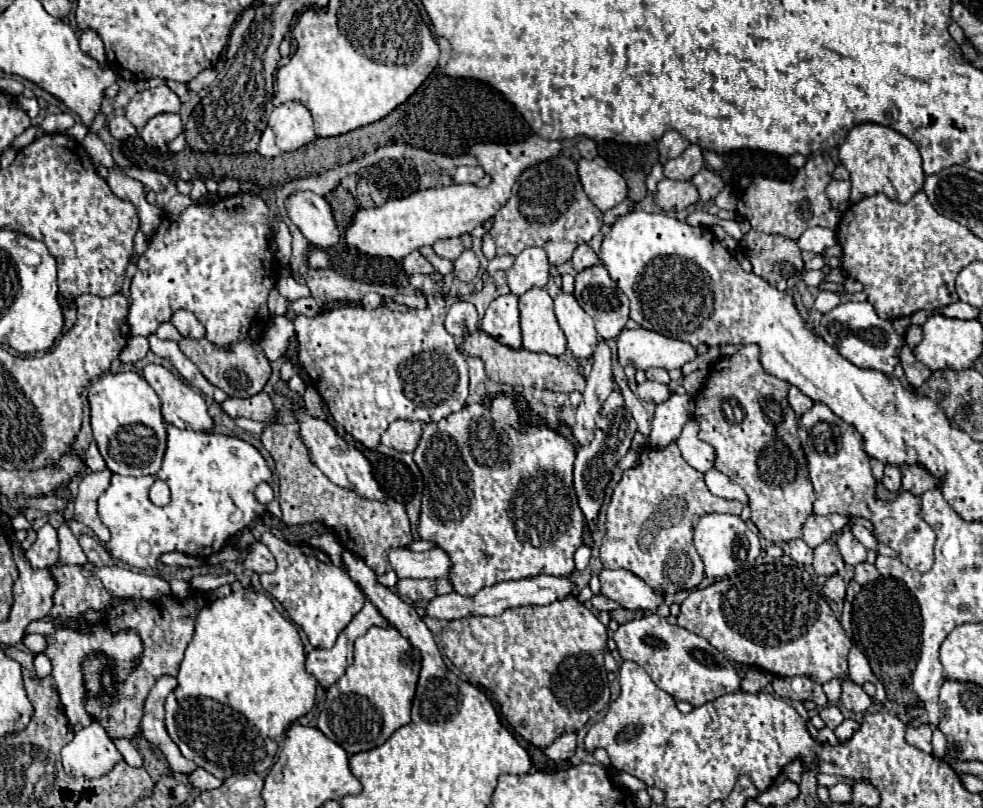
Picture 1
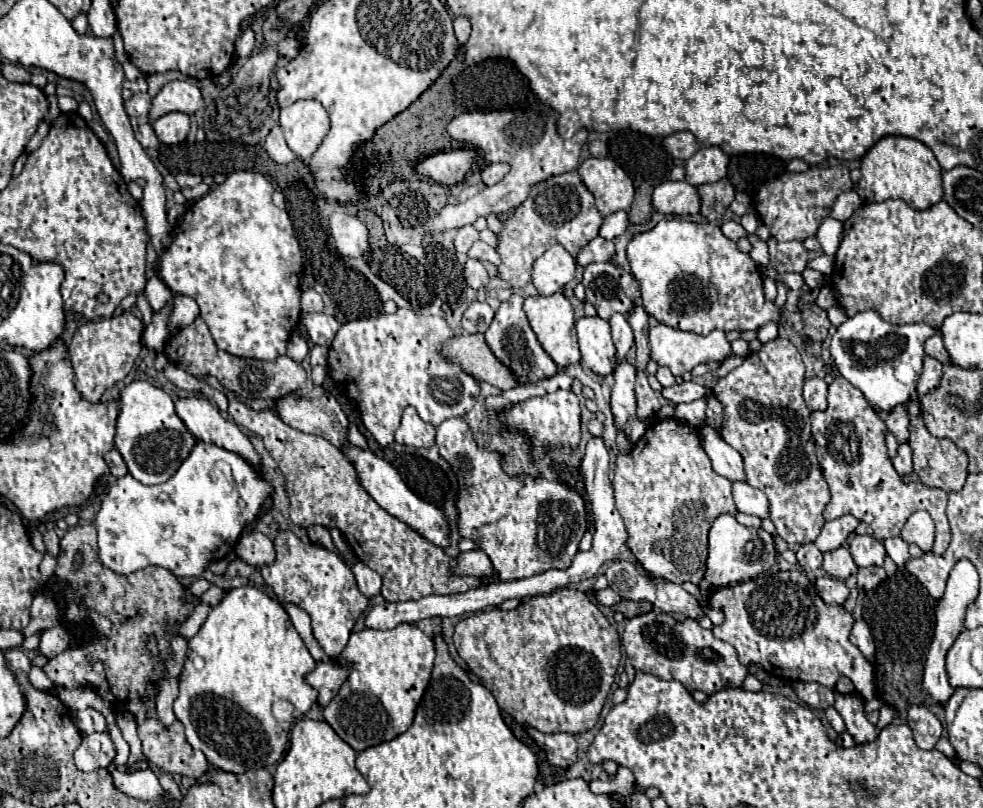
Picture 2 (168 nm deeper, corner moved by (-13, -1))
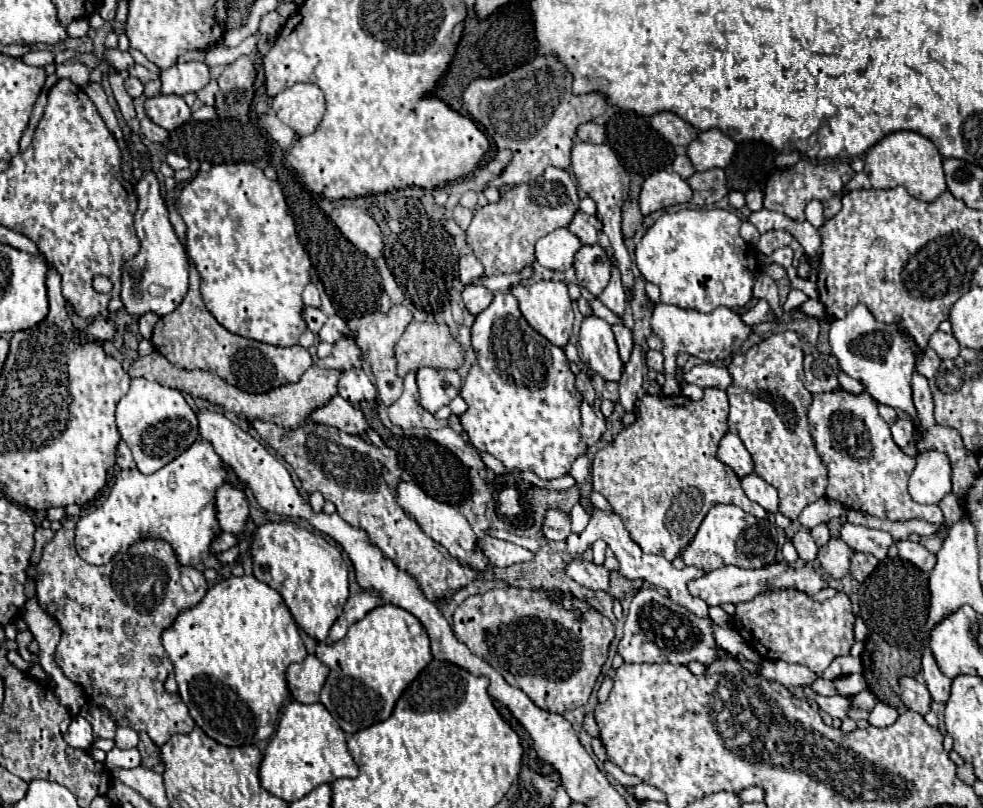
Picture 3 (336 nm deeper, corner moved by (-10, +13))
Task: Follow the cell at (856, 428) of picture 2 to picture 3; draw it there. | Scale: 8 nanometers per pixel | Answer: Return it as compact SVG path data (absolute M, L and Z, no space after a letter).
M847 390L825 392L813 396L809 408L809 428L817 454L829 470L827 498L841 502L845 508L861 510L881 520L919 518L929 524L943 524L939 506L917 504L907 492L913 458L907 456L891 438L889 424L879 416L877 402L867 394L851 394Z

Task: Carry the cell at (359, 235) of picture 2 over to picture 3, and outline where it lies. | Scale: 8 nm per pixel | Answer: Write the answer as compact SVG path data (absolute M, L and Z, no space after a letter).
M341 206L331 212L331 220L357 250L371 258L383 258L383 234L369 214L355 206Z

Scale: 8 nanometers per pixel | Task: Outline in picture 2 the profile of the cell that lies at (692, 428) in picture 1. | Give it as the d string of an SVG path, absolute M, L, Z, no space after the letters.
M704 424L700 428L700 440L702 440L702 448L708 454L708 458L710 458L712 468L714 468L716 474L728 478L730 482L734 482L734 480L746 480L744 478L742 456L730 444L726 444L712 426Z

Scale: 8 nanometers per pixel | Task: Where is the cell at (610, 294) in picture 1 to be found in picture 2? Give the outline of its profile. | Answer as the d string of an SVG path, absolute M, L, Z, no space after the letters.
M612 262L588 264L584 268L582 284L588 302L592 302L602 320L610 320L614 314L628 316L640 298L634 276Z

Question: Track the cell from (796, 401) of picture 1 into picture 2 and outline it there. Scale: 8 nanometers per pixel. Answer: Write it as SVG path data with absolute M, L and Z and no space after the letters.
M812 378L806 380L804 384L804 400L808 410L824 410L826 408L826 394L828 394L828 384L822 378Z

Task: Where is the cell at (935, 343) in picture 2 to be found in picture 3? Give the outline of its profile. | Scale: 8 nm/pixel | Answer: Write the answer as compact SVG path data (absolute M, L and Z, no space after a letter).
M937 330L937 332L931 336L929 346L939 354L941 360L957 358L957 356L959 356L959 350L961 350L957 338L955 338L953 334L945 334L945 332L941 332L941 330Z

